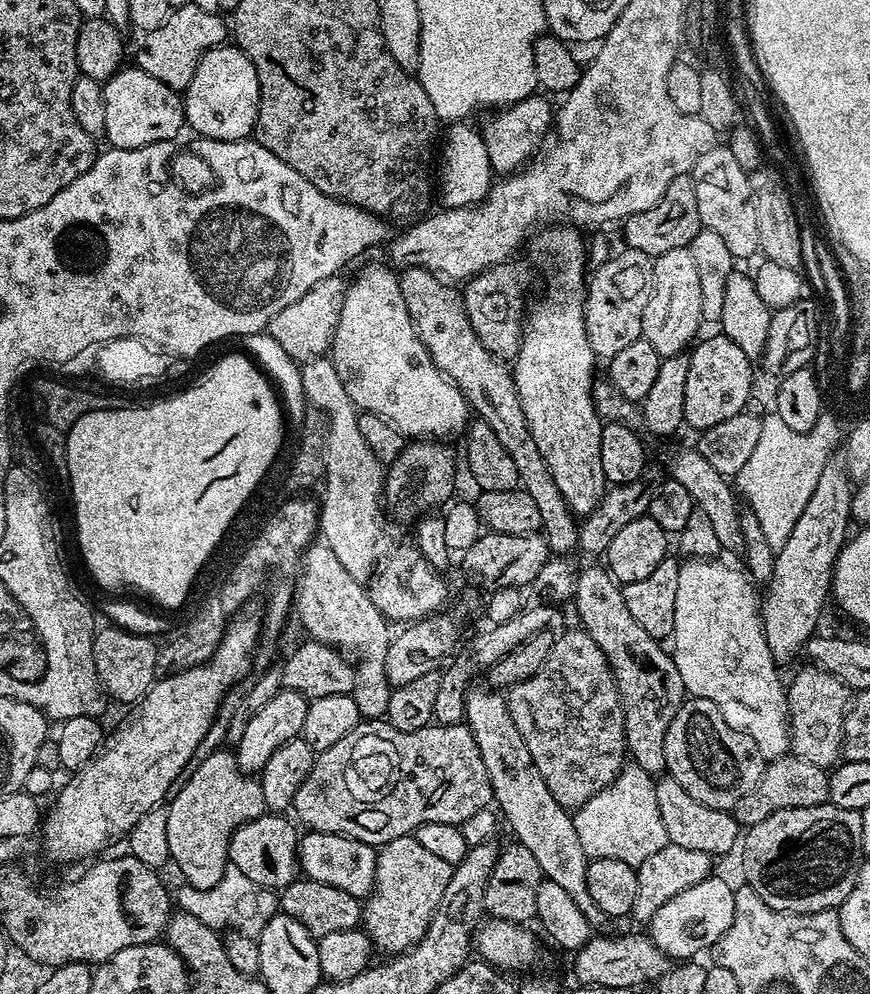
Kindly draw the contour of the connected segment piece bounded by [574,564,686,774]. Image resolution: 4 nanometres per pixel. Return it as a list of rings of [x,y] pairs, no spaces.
[[[592,564],[589,568],[579,569],[575,604],[584,623],[581,624],[583,631],[598,642],[598,648],[606,654],[616,679],[620,701],[624,704],[624,743],[631,763],[653,774],[663,773],[666,769],[666,730],[670,730],[674,714],[678,714],[686,699],[678,666],[672,661],[669,649],[646,634],[646,630],[642,630],[630,615],[624,589],[607,567]]]

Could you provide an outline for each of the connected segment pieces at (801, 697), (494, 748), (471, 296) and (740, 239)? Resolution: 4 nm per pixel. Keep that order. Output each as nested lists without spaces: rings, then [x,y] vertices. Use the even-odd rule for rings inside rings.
[[[800,668],[786,684],[788,730],[792,738],[791,755],[806,758],[814,766],[831,769],[841,759],[844,747],[844,715],[850,707],[850,689],[824,668]]]
[[[476,686],[469,691],[464,720],[474,734],[474,740],[478,742],[482,762],[486,762],[486,774],[490,778],[495,807],[504,811],[516,835],[513,837],[519,844],[526,846],[530,854],[534,854],[545,880],[562,886],[562,890],[566,890],[566,894],[578,902],[578,910],[586,914],[590,923],[600,926],[600,923],[605,923],[606,917],[594,904],[594,898],[590,898],[590,889],[586,886],[590,857],[582,850],[582,842],[578,842],[578,830],[574,830],[569,809],[563,808],[554,794],[550,794],[534,758],[530,758],[530,750],[522,734],[518,734],[518,726],[514,726],[507,699],[499,691],[488,688]]]
[[[516,263],[495,264],[473,276],[462,288],[466,314],[470,318],[470,326],[474,326],[474,334],[478,334],[482,346],[486,346],[490,354],[505,362],[515,361],[526,323],[524,291],[528,288],[528,268]]]
[[[726,146],[707,148],[692,167],[694,198],[698,198],[698,218],[703,227],[714,230],[728,247],[733,261],[748,260],[760,252],[758,221],[754,215],[754,202],[750,198],[748,173],[738,166],[734,154]]]

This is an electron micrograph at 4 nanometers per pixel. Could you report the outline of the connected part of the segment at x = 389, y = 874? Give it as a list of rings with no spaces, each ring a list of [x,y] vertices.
[[[415,835],[394,838],[376,854],[376,877],[362,904],[362,928],[384,954],[408,951],[426,934],[438,902],[450,882],[453,865],[422,847]]]

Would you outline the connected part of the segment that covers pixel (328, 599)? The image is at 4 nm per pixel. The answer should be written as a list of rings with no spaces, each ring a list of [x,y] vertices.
[[[313,542],[303,553],[300,577],[296,584],[294,616],[300,619],[307,635],[320,644],[339,648],[353,661],[356,669],[356,686],[350,695],[358,702],[361,717],[380,718],[387,713],[393,685],[386,678],[386,650],[390,639],[389,621],[370,602],[368,589],[354,582],[346,566],[338,562],[334,550],[323,542]]]

